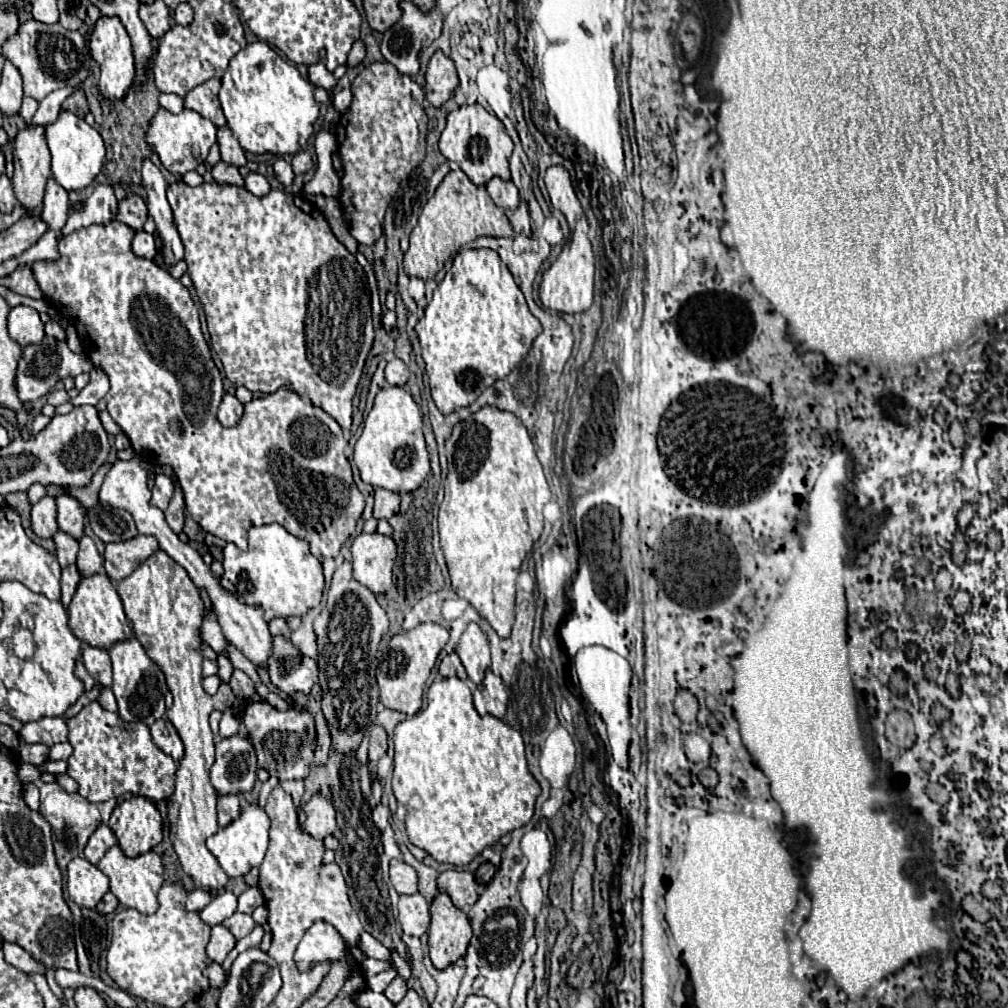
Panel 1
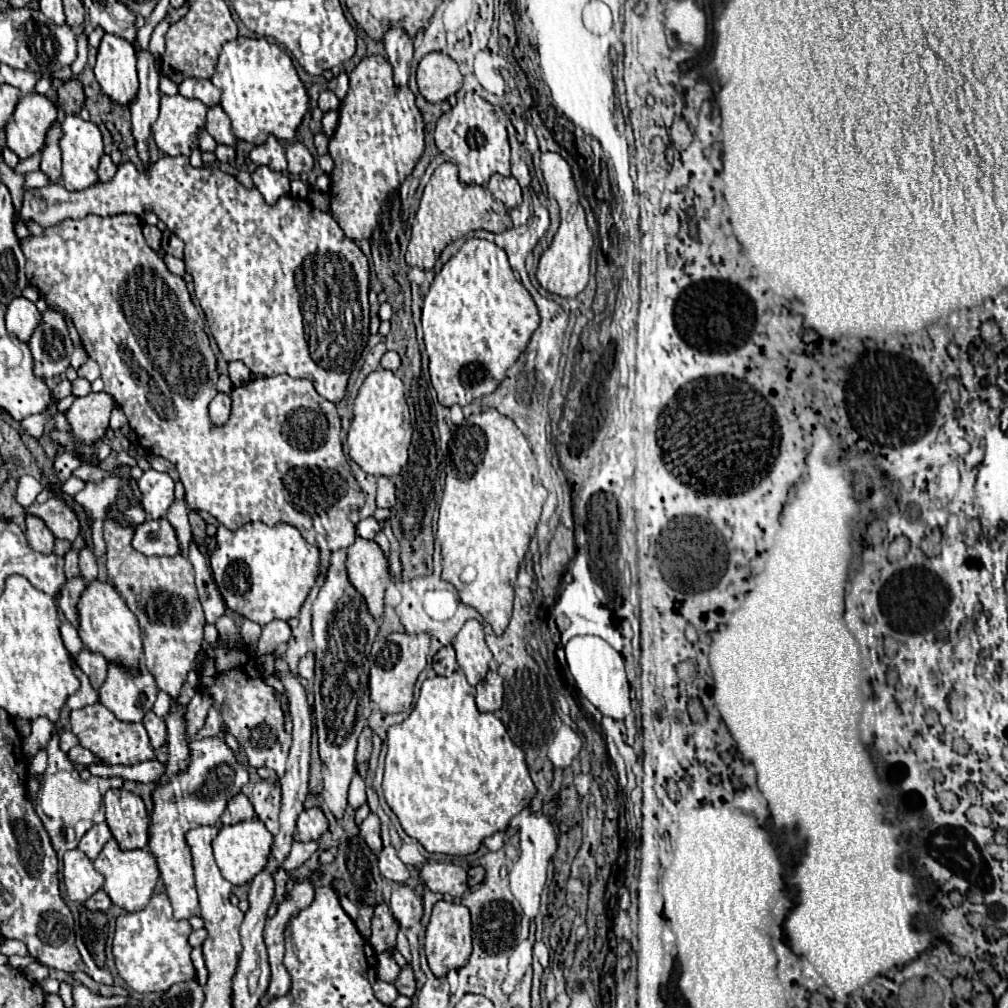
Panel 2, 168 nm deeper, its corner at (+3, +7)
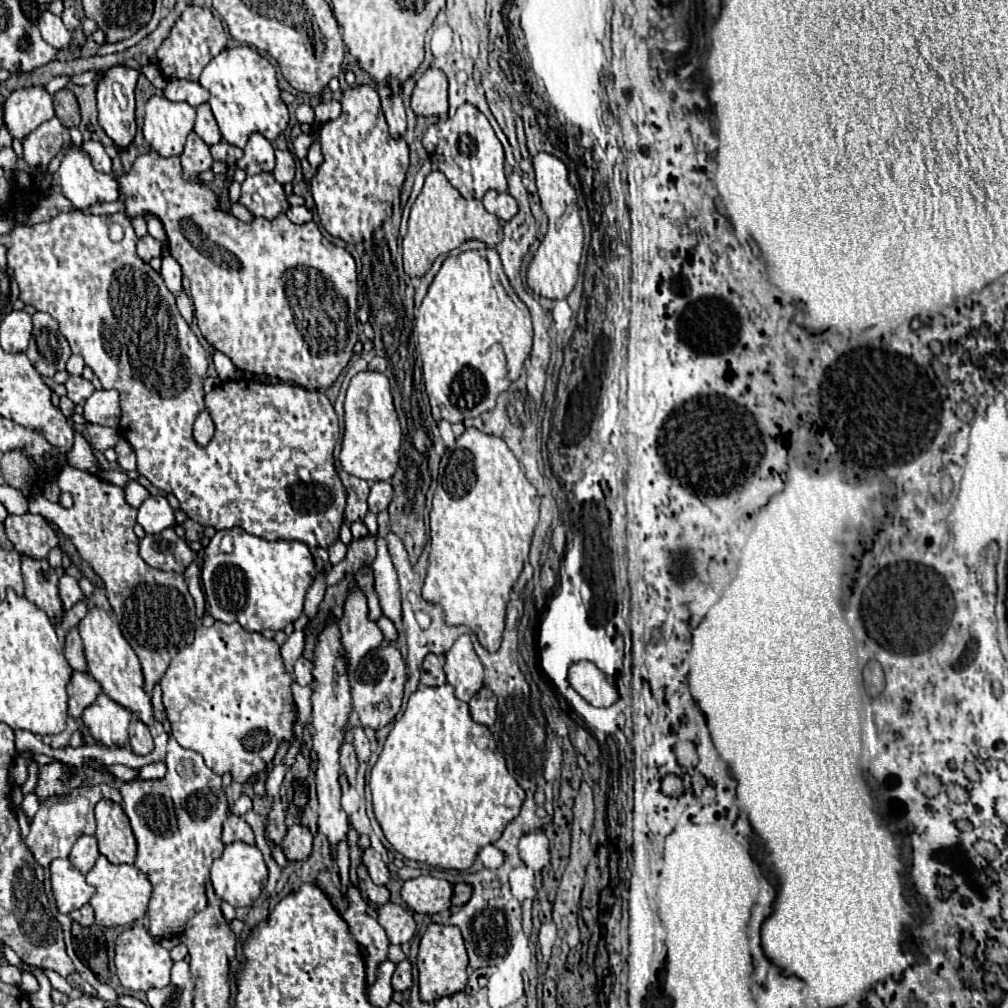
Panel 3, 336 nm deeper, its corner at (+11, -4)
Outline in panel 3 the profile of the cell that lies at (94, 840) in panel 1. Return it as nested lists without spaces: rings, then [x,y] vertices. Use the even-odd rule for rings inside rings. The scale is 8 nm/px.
[[[80,835],[78,841],[74,843],[72,851],[70,851],[70,863],[82,871],[82,873],[88,873],[92,869],[92,865],[96,863],[96,859],[100,857],[98,853],[98,843],[96,843],[96,837],[94,835]]]

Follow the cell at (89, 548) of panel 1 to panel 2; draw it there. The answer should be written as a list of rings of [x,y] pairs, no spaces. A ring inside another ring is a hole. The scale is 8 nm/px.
[[[84,546],[84,548],[80,550],[80,574],[82,574],[82,578],[84,578],[86,582],[90,582],[90,580],[94,580],[94,578],[98,576],[96,556],[94,556],[94,552],[92,552],[88,546]]]

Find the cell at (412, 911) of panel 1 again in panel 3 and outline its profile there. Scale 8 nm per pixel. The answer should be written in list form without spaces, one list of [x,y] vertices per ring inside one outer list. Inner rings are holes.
[[[386,903],[378,909],[378,923],[384,927],[386,937],[392,945],[404,945],[416,933],[414,915],[396,903]]]

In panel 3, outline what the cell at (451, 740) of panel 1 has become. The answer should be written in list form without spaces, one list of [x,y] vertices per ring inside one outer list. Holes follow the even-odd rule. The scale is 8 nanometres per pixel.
[[[420,685],[408,699],[404,715],[394,723],[382,755],[370,773],[374,815],[386,839],[406,859],[438,869],[468,869],[484,845],[496,843],[506,825],[518,817],[524,791],[508,773],[502,753],[486,725],[472,721],[468,703],[458,701],[452,685]]]

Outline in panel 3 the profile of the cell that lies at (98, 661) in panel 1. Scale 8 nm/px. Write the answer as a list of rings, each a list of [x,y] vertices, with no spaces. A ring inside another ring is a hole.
[[[74,673],[68,683],[68,715],[78,719],[82,711],[88,705],[92,705],[100,693],[102,693],[102,687],[92,675]]]

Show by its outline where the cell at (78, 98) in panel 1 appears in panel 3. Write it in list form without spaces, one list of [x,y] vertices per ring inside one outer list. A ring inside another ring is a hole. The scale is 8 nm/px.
[[[60,89],[54,93],[54,109],[56,117],[62,121],[64,127],[76,127],[80,123],[80,111],[78,111],[78,101],[70,89]]]

